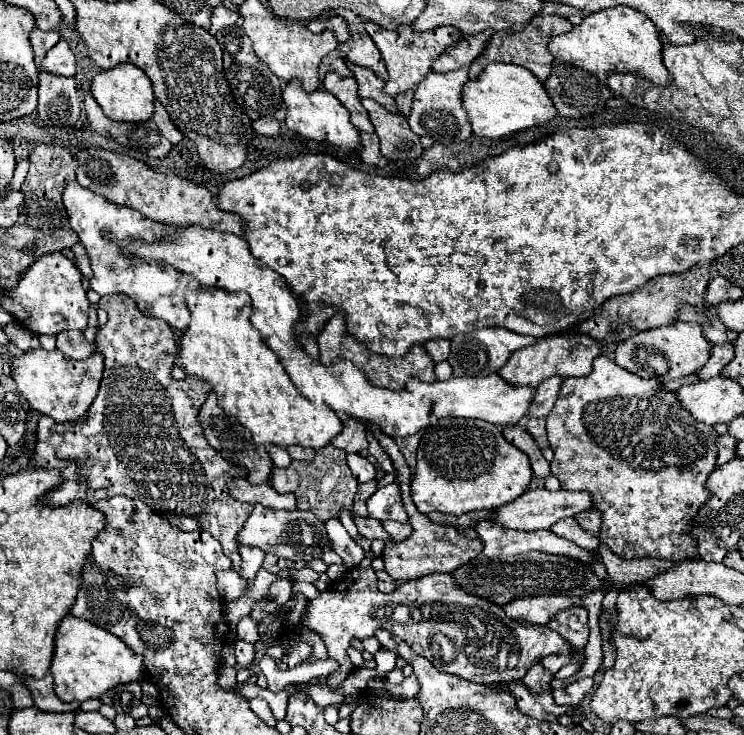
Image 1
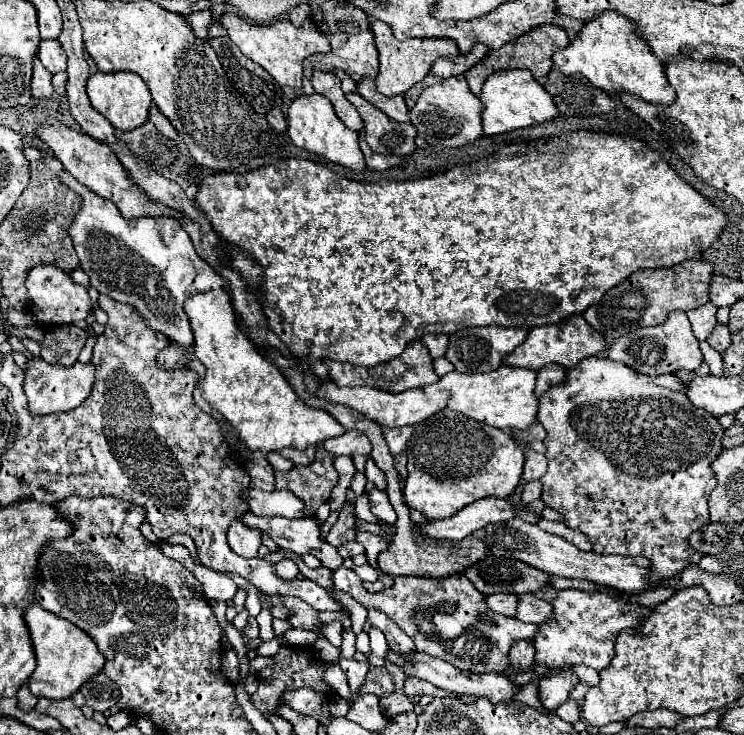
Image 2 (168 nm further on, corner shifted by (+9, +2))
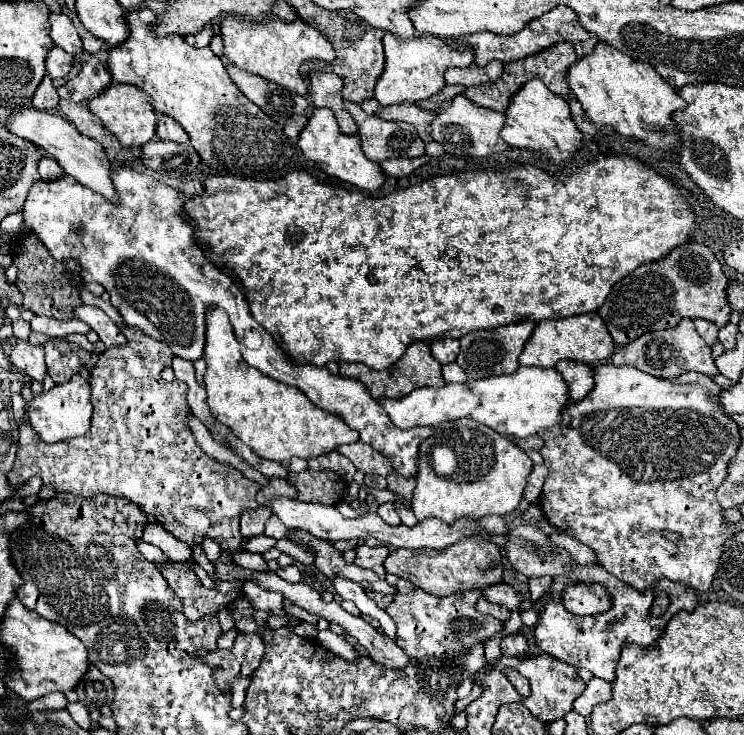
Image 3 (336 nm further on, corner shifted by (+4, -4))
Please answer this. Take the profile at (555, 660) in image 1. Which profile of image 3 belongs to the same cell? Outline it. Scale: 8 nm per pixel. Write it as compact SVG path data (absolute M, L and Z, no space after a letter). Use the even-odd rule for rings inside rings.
M571 564L569 573L555 576L551 580L549 592L551 592L551 600L545 602L545 606L539 612L539 622L535 624L535 642L537 642L539 650L555 656L557 660L563 660L563 662L575 666L575 668L585 668L593 676L597 676L605 682L615 680L617 660L621 656L621 648L623 648L625 642L627 644L637 644L637 646L655 644L659 640L659 636L665 632L665 626L667 626L671 616L675 616L681 610L693 612L701 602L699 592L695 588L689 588L683 582L673 582L673 580L667 580L667 578L665 580L655 580L653 588L647 588L645 592L639 592L639 590L631 588L629 584L619 582L601 564L591 564L591 566ZM585 578L592 578L595 582L601 582L609 588L611 598L613 598L613 606L607 612L595 614L595 616L575 616L575 614L565 610L562 603L563 586L567 585L569 579L585 580ZM655 588L665 590L671 596L671 606L667 608L667 612L663 616L651 616L649 614Z

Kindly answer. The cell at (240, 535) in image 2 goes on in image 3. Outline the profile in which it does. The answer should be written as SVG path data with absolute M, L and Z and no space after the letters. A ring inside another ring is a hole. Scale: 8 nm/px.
M259 506L255 510L243 510L241 516L241 536L247 540L251 536L263 534L265 530L265 522L271 516L271 508L269 506Z

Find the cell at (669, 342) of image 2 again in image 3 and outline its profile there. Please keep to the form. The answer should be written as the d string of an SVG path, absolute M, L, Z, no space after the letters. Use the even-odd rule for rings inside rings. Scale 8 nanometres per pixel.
M681 320L675 328L671 330L661 330L661 332L647 332L643 336L639 336L635 342L627 344L627 346L621 346L611 362L615 366L623 366L623 364L629 364L629 366L635 366L647 374L653 374L657 378L675 378L687 370L693 370L693 372L701 372L701 374L707 374L707 376L715 376L719 374L717 366L715 366L715 360L711 356L711 348L697 336L697 330L693 326L693 320Z

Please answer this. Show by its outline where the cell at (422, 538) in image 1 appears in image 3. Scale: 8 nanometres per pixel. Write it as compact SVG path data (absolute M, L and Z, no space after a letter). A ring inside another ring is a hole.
M461 538L453 546L445 550L407 550L399 548L391 552L385 560L385 570L397 574L403 580L413 582L415 586L423 588L435 596L449 596L461 590L481 590L487 584L501 582L503 576L503 562L501 550L497 544L477 538Z

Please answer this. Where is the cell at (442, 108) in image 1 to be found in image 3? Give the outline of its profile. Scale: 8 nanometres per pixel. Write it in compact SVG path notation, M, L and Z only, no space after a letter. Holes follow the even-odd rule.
M459 94L453 98L451 108L437 114L437 120L433 122L431 136L435 142L443 144L445 152L449 152L453 156L487 158L491 154L497 154L497 152L503 152L509 148L509 144L499 136L503 126L505 126L505 114L481 108L481 106L473 104L471 100L467 100L463 94Z

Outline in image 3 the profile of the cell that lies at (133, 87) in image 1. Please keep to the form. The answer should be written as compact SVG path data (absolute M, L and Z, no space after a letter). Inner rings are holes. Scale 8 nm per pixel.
M113 82L105 92L91 98L91 102L87 106L99 118L101 126L105 130L109 130L119 140L119 144L123 148L137 150L137 148L145 146L149 140L155 138L157 114L153 112L147 96L143 96L143 92L139 92L135 86L123 86L123 84Z

